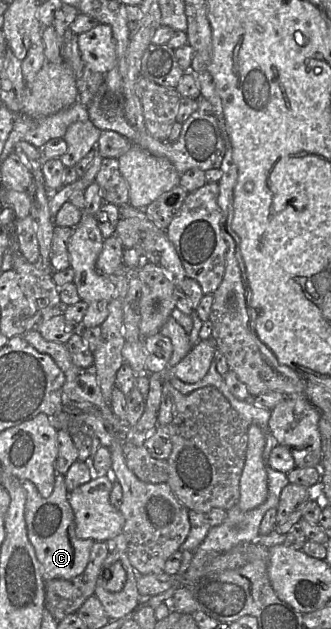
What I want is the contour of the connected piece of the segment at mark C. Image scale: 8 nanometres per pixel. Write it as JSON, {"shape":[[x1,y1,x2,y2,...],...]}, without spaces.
{"shape":[[56,474,52,494,44,498,38,492,33,482,21,480,26,491,25,521,28,538,33,545,40,564,40,574,43,580,69,580,80,575,87,567,90,551,95,541,81,539,76,535,74,512,68,500,69,491,65,477]]}

